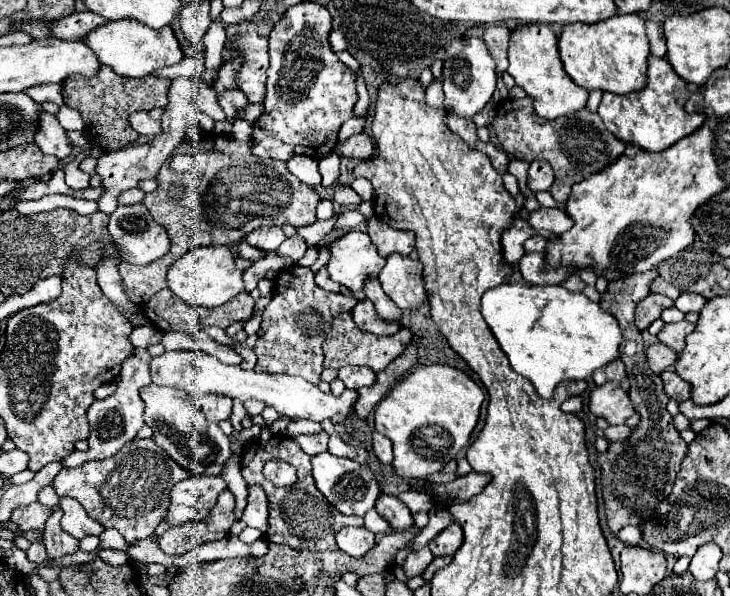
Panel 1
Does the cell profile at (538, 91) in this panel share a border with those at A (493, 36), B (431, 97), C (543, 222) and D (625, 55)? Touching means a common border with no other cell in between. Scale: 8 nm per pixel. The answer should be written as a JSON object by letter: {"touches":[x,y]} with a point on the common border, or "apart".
{"A":{"touches":[507,50]},"B":"apart","C":"apart","D":{"touches":[564,68]}}

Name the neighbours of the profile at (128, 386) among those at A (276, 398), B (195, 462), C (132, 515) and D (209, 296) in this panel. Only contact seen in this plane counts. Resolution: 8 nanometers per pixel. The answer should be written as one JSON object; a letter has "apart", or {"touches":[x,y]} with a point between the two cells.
{"A":{"touches":[149,370]},"B":{"touches":[143,401]},"C":{"touches":[101,459]},"D":"apart"}

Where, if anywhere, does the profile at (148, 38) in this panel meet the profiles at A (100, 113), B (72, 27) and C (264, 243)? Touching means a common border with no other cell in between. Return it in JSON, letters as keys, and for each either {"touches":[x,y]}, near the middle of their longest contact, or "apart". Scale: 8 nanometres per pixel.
{"A":{"touches":[123,75]},"B":{"touches":[94,28]},"C":"apart"}

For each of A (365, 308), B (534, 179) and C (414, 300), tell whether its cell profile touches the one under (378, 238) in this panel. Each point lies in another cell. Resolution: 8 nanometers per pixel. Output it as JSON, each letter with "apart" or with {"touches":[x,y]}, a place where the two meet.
{"A":"apart","B":"apart","C":{"touches":[398,253]}}

